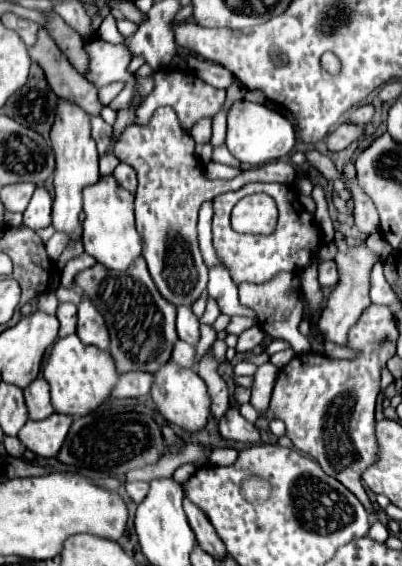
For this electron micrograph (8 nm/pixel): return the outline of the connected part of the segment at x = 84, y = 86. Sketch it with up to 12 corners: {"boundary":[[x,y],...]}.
{"boundary":[[44,29],[28,53],[48,87],[90,115],[104,105],[98,89],[68,63]]}

